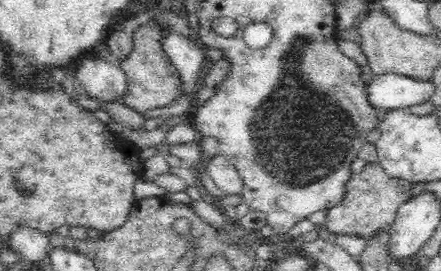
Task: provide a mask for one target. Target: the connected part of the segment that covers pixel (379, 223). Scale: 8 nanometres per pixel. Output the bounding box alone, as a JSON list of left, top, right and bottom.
[324,161,411,241]

